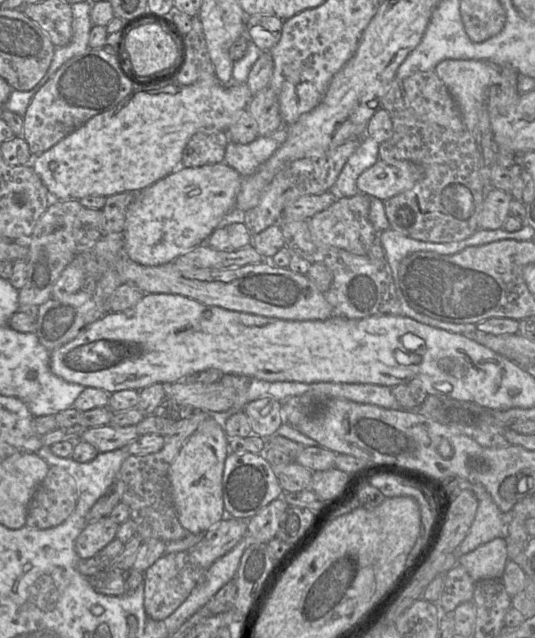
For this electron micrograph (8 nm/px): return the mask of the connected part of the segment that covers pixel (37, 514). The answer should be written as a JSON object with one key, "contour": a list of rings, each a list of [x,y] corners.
{"contour":[[[50,466],[29,503],[26,526],[48,529],[60,525],[72,514],[77,500],[74,478],[63,468]]]}

